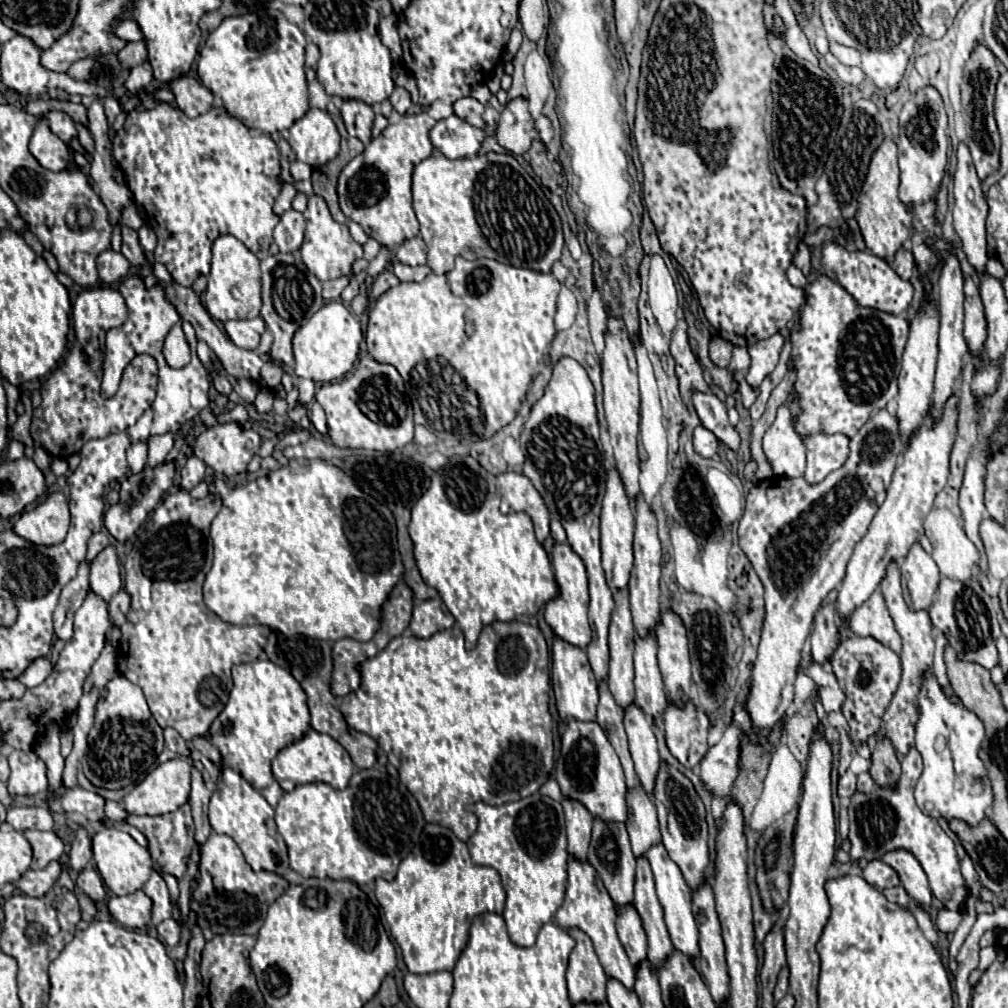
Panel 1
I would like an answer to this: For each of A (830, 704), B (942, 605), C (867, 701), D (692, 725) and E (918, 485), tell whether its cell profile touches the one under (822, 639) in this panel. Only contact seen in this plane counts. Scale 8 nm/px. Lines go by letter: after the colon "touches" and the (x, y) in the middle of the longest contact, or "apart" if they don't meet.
A: touches (820, 664)
B: apart
C: touches (834, 651)
D: apart
E: touches (837, 622)

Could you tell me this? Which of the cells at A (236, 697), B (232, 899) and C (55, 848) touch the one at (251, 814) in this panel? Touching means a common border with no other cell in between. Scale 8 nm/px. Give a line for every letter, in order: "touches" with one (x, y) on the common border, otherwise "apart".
A: touches (243, 778)
B: touches (244, 856)
C: apart

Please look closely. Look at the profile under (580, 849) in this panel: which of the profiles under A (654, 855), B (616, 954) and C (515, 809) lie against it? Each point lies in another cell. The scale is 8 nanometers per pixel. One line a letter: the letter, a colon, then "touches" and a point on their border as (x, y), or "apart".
A: apart
B: touches (577, 860)
C: touches (565, 830)

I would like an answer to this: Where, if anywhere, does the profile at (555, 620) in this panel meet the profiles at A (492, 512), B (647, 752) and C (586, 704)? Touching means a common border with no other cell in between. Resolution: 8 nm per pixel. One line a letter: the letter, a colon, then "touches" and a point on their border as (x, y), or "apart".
A: touches (554, 577)
B: apart
C: touches (570, 643)

